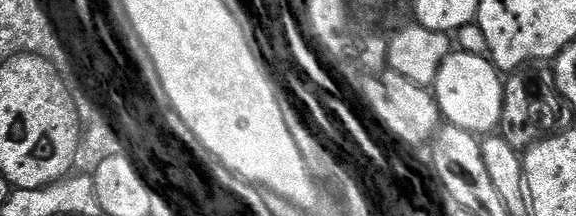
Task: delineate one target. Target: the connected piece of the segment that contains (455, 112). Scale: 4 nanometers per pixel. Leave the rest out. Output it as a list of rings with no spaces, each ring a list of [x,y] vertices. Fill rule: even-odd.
[[[462,50],[450,52],[447,60],[443,60],[443,68],[439,68],[439,76],[431,87],[437,106],[441,110],[442,119],[450,126],[458,126],[476,136],[488,136],[501,125],[503,116],[503,92],[505,84],[496,66],[486,56],[475,56]]]

